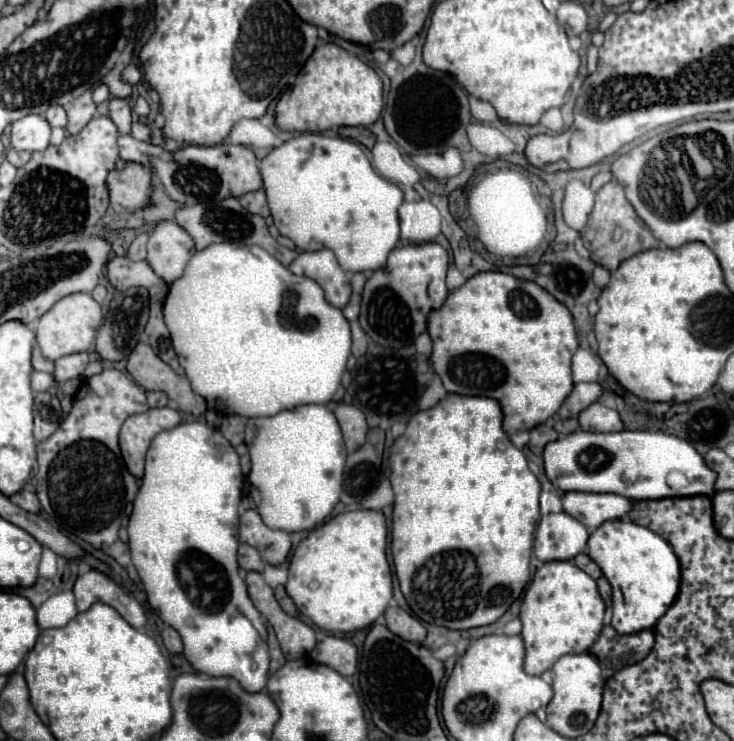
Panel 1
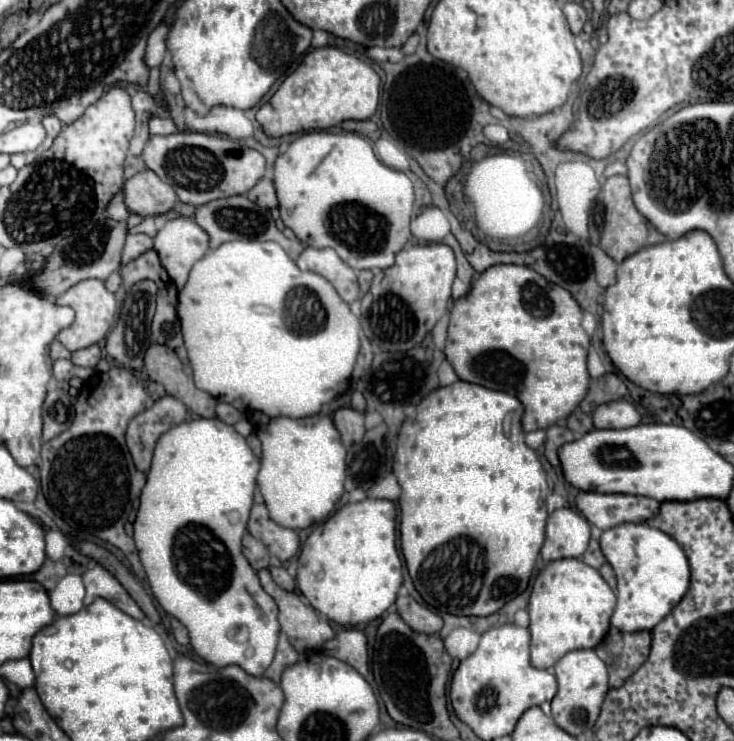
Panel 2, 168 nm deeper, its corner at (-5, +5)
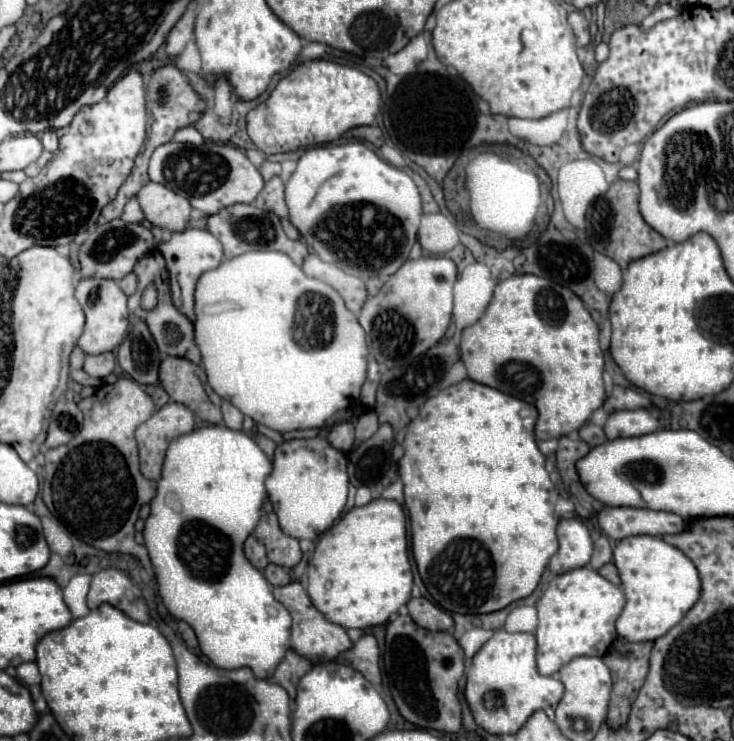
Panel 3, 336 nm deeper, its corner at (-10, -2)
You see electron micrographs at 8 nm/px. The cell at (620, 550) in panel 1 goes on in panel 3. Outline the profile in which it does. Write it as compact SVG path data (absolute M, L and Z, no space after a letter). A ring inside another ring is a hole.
M625 537L615 545L613 557L627 597L625 609L617 619L617 633L631 643L655 641L665 635L685 617L701 595L701 581L695 565L685 553L665 543L661 537Z

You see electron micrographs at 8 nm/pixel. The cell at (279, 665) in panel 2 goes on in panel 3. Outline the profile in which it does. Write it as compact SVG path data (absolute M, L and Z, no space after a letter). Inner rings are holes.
M289 651L285 655L285 659L279 663L279 667L275 669L271 681L277 683L277 685L281 685L283 689L287 689L289 697L295 699L297 683L309 671L311 671L311 661L305 659L305 657L301 657L301 655L297 655L295 651Z

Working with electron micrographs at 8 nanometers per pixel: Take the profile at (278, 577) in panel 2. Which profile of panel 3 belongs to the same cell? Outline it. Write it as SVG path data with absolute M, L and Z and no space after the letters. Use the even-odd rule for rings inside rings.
M269 563L263 573L265 573L265 577L267 577L267 581L269 581L271 585L287 585L287 583L291 581L289 573L287 573L283 567L273 565L273 563Z

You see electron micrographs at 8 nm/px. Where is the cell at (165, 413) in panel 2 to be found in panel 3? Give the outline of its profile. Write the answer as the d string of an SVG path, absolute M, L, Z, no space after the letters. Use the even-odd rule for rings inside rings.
M181 403L163 405L153 417L137 427L137 443L141 457L141 473L147 479L159 479L165 459L167 445L185 433L191 433L195 427L193 413Z

